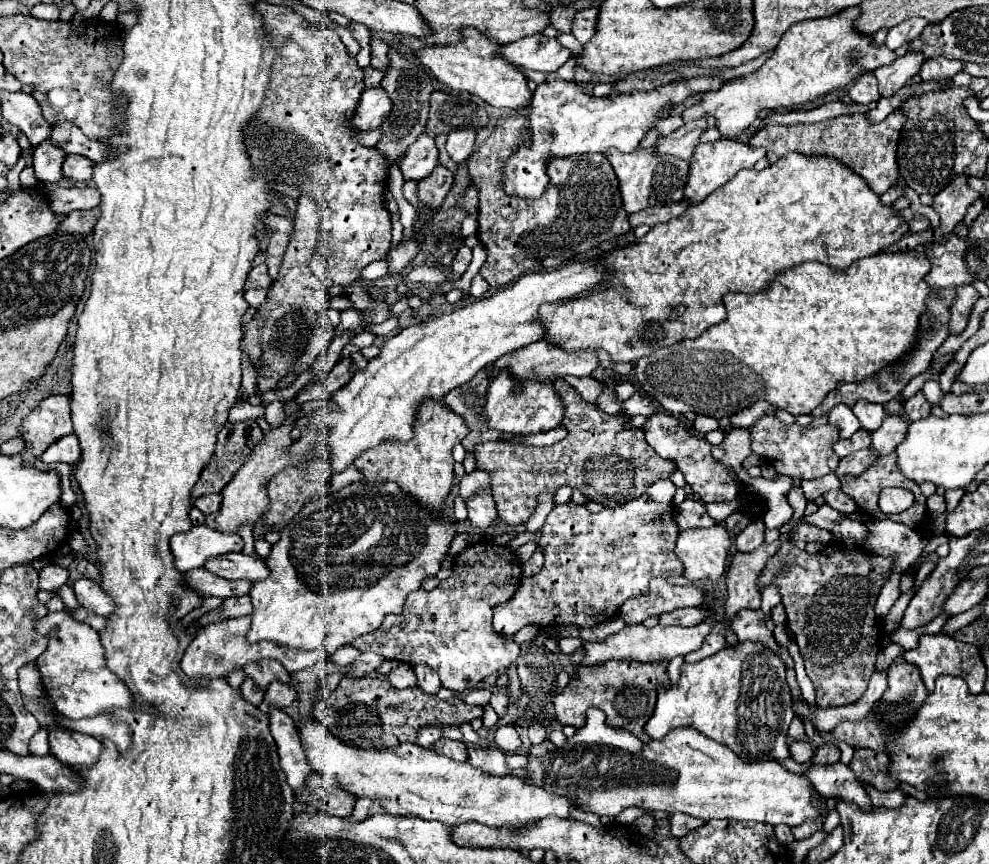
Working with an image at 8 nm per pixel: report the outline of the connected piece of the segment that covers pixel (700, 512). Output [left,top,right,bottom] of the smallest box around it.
[675,500,715,530]

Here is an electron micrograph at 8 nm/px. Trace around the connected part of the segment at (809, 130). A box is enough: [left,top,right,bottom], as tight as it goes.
[749,112,905,194]

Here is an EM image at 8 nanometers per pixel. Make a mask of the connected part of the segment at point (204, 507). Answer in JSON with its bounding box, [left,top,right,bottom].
[195,494,221,514]

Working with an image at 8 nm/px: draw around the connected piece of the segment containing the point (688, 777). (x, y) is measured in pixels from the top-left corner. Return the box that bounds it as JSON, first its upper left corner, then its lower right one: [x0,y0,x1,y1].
[525,708,829,826]

